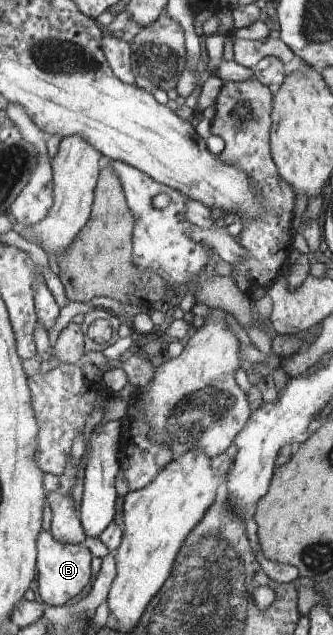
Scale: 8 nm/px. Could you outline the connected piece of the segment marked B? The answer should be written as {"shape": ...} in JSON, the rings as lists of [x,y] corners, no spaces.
{"shape":[[[50,530],[43,531],[37,539],[38,592],[48,606],[63,606],[75,598],[91,582],[93,553],[85,545],[61,544]]]}

